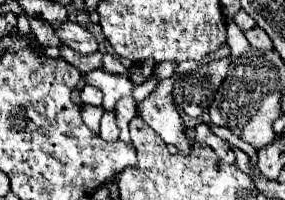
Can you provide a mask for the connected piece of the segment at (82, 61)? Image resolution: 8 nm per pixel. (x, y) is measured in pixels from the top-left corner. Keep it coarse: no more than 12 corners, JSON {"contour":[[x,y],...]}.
{"contour":[[62,45],[60,57],[82,73],[102,67],[102,53],[80,55]]}

